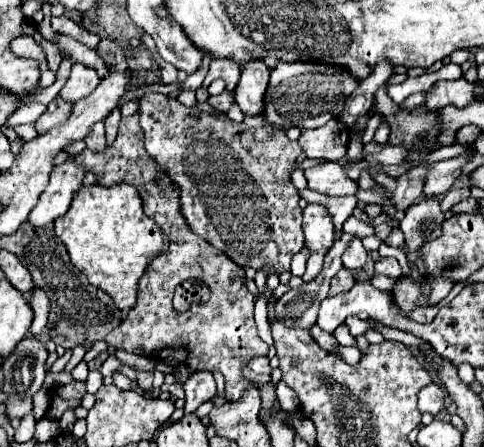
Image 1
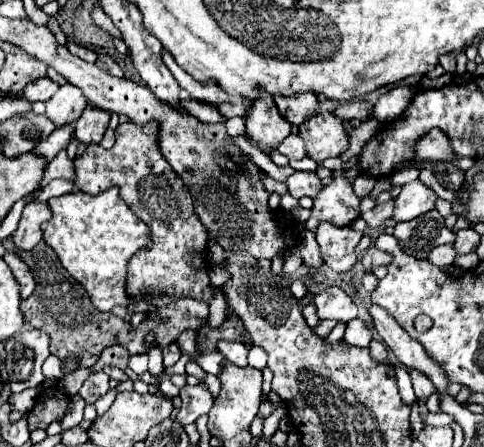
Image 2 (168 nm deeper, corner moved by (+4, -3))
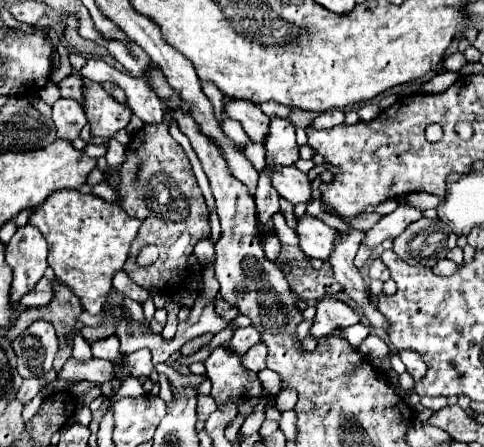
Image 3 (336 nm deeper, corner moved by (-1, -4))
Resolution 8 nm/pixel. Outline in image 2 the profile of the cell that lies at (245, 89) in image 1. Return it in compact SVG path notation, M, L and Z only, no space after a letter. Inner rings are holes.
M263 94L251 106L251 114L245 118L247 134L257 142L259 150L271 154L289 136L291 124L279 114L271 94Z

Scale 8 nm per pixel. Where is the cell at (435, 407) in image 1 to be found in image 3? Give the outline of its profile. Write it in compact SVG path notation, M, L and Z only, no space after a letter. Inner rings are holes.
M408 349L400 351L398 355L400 355L400 359L404 361L406 371L412 375L412 379L414 379L414 381L420 381L420 379L424 377L424 371L426 371L426 363L422 361L422 357L420 357L416 351L408 351Z

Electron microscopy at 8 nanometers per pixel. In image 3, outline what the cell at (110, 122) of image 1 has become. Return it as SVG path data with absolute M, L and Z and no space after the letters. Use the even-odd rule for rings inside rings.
M114 137L108 141L108 149L106 149L106 161L108 161L108 165L112 167L112 169L116 169L124 159L124 145L122 143L118 143Z

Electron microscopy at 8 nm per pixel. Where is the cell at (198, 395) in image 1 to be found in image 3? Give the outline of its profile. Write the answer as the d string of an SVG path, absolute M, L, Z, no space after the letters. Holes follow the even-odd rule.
M198 395L198 419L200 421L206 421L208 415L212 411L216 411L216 401L212 399L212 395Z

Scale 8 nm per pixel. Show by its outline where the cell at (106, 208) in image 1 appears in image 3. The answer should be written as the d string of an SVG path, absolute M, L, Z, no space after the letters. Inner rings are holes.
M62 189L54 191L36 207L30 223L36 225L48 241L48 265L56 277L80 297L90 315L100 313L108 303L114 273L118 273L128 259L128 249L142 225L140 219L128 217L118 203L108 203L92 193Z

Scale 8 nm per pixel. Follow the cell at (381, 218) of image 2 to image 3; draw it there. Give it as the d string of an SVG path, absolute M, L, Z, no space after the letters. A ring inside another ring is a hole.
M362 213L362 215L354 217L354 219L350 219L348 223L350 223L354 229L358 229L358 231L368 231L368 229L370 229L372 225L376 225L380 219L382 219L382 215L378 215L378 213Z

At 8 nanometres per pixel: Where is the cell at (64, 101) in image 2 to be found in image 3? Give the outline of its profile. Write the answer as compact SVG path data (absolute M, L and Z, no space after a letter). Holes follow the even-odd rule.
M58 99L52 105L52 121L58 129L58 137L72 141L78 137L80 129L86 125L86 115L82 105L74 99Z

